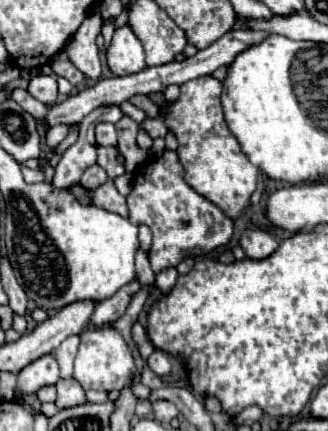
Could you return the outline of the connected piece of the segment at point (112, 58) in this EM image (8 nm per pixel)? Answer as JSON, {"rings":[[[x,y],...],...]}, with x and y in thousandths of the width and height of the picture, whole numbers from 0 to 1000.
{"rings":[[[393,58],[351,67],[345,90],[326,109],[326,151],[363,179],[405,174],[448,155],[436,104],[424,100],[418,81],[399,72]]]}

